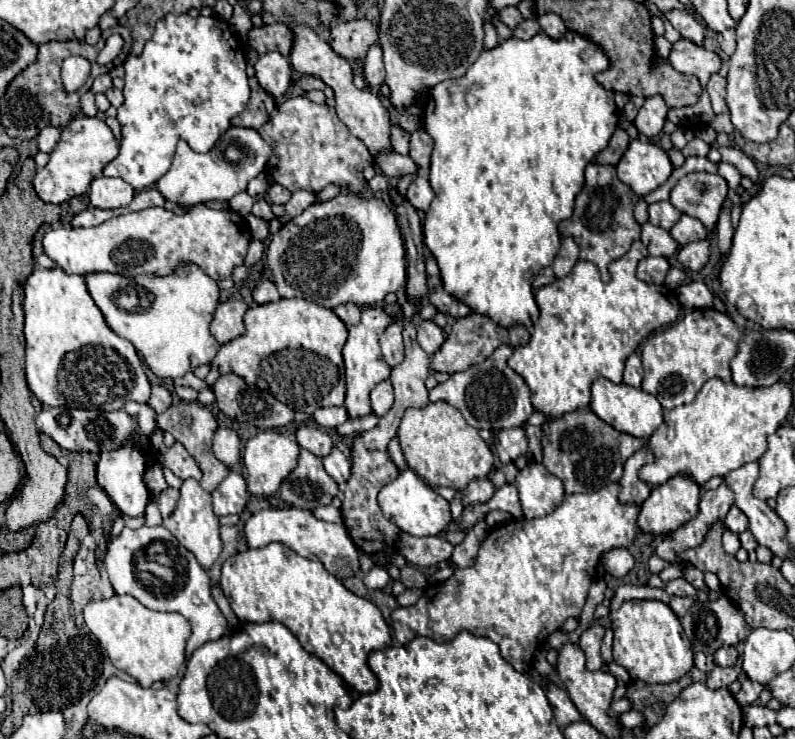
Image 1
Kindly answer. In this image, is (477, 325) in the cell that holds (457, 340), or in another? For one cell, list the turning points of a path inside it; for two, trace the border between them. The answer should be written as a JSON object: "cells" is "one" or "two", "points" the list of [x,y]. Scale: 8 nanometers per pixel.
{"cells":"one","points":[[470,335]]}

